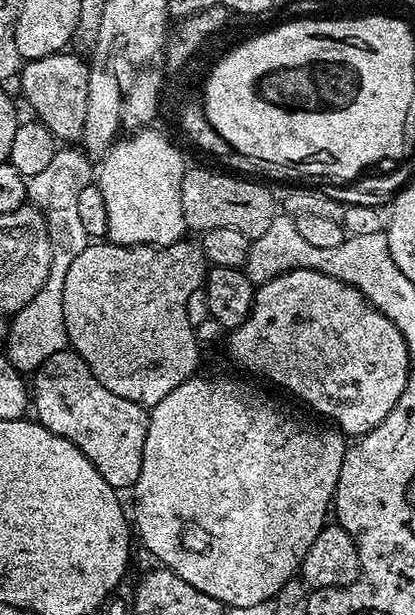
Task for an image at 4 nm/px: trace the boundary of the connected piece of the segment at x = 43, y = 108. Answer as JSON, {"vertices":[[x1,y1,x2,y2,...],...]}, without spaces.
{"vertices":[[65,50,56,53,54,56,47,56,41,60,27,61,18,73,20,88,28,99,28,104,33,108,35,119,50,129,52,135,60,142,76,142,83,137,84,119,86,118,86,98,88,97,88,70,89,65,84,64,72,53,72,50]]}

